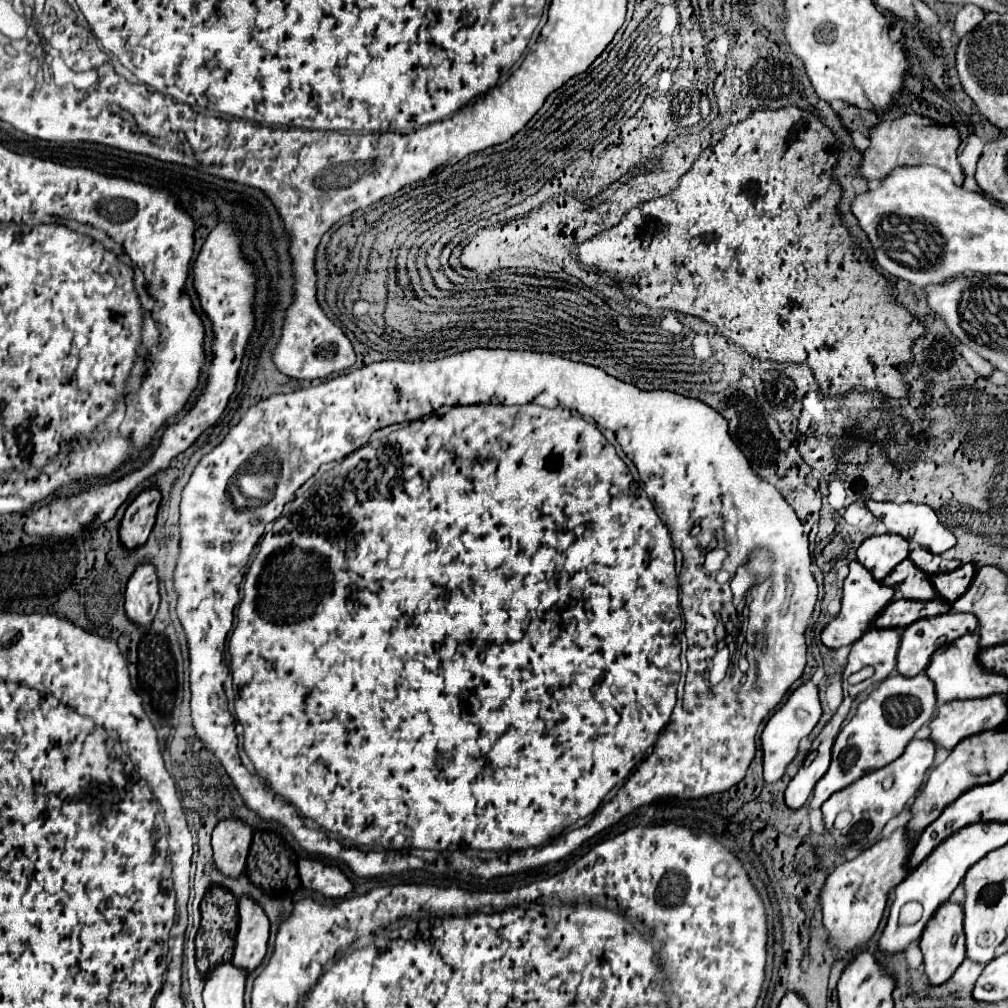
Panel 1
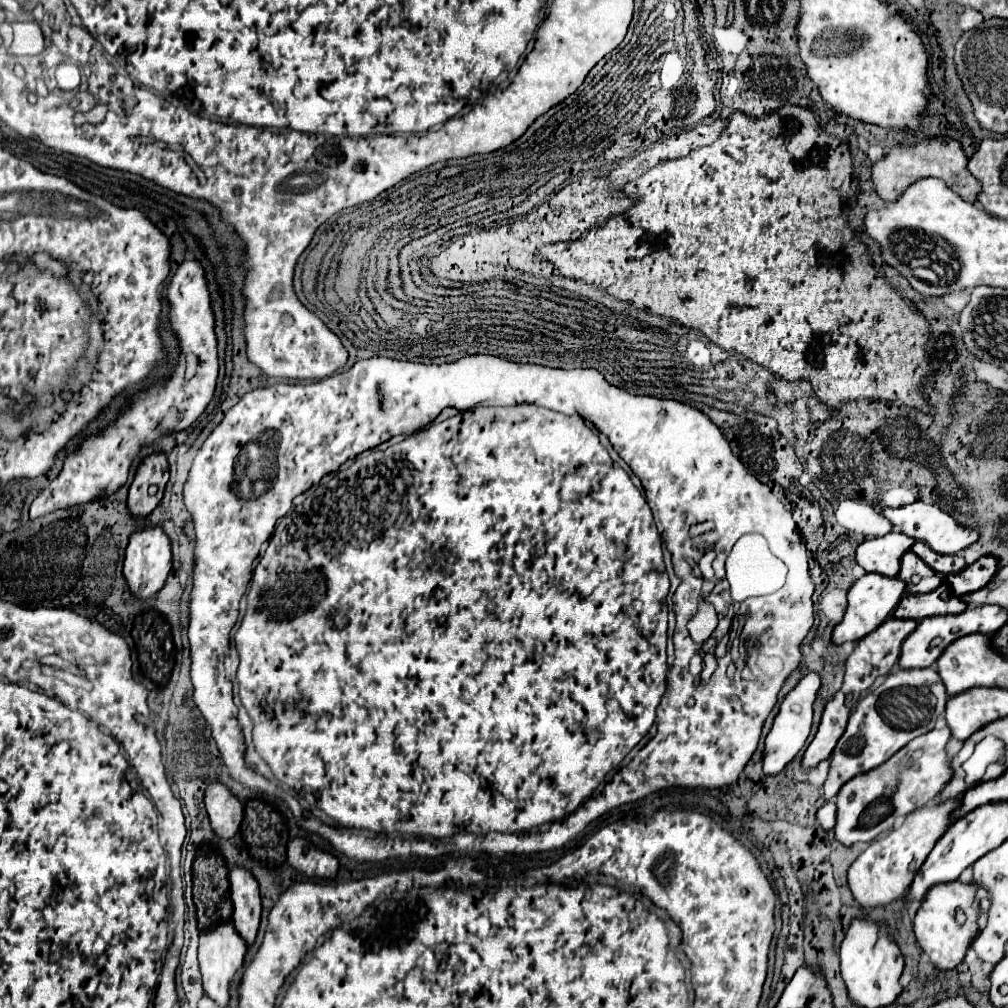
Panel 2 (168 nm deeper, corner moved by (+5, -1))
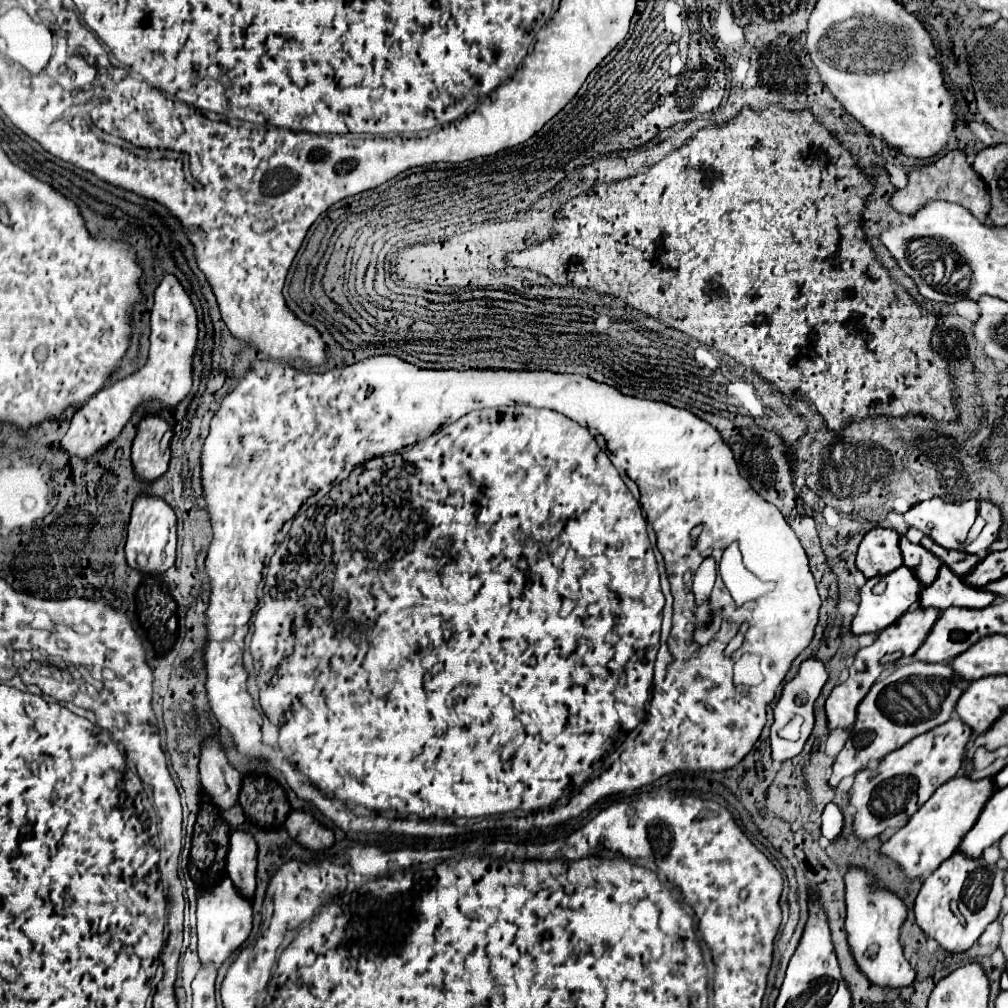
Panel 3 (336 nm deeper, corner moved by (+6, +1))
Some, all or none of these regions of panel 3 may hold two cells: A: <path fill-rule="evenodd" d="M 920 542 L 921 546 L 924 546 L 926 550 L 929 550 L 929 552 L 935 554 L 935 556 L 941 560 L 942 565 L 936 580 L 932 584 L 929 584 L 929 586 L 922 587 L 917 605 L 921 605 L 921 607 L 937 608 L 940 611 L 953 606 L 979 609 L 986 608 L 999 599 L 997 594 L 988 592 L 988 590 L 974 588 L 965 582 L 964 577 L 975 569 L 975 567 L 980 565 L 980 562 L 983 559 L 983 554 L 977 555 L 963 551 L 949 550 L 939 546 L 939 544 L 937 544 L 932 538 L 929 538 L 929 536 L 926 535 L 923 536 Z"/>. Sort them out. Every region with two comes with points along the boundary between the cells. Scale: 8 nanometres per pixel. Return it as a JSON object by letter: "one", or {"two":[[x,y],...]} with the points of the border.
{"A":{"two":[[942,564],[944,563],[954,573],[963,578]]}}

